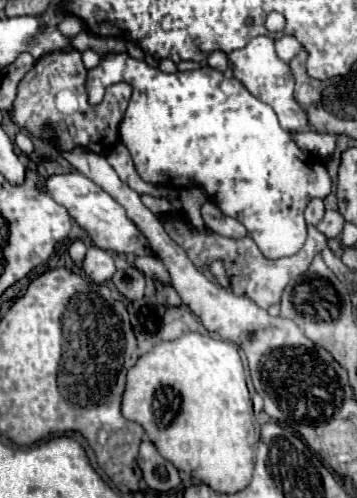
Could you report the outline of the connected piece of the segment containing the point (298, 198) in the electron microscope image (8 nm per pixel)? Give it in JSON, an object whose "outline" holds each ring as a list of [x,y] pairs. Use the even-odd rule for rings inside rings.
{"outline":[[[109,52],[101,56],[95,68],[87,70],[89,104],[101,104],[105,88],[117,82],[127,82],[133,88],[119,134],[121,142],[131,152],[137,174],[145,182],[157,186],[165,186],[167,182],[171,188],[203,188],[207,198],[213,200],[225,216],[239,220],[247,228],[247,234],[267,258],[293,256],[301,250],[307,238],[305,208],[309,200],[327,198],[331,194],[331,176],[321,158],[299,156],[297,144],[291,140],[289,132],[279,126],[271,106],[249,94],[237,78],[225,78],[223,72],[211,66],[165,74],[145,60],[131,58],[127,52]]]}

